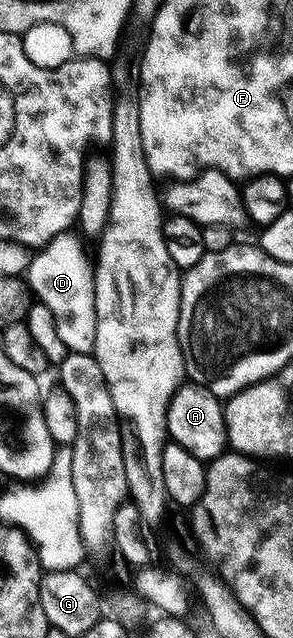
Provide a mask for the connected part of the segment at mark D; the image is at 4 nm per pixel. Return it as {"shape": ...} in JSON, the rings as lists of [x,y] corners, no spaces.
{"shape":[[[65,232],[52,239],[39,252],[31,255],[26,271],[26,285],[35,301],[48,308],[62,336],[62,344],[73,354],[92,354],[96,339],[96,309],[94,308],[94,268],[84,256],[81,239]]]}

